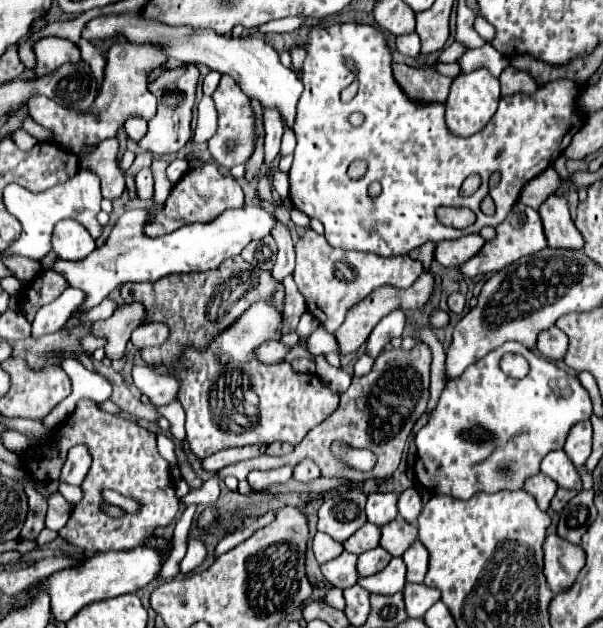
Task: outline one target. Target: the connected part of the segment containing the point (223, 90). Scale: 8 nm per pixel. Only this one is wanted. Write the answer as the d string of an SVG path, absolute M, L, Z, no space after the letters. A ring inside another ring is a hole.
M231 76L221 78L213 94L213 102L219 114L219 126L217 134L209 140L209 152L219 166L229 170L235 164L245 164L245 160L249 160L249 156L253 154L253 144L257 144L257 140L253 140L253 132L257 132L257 120L253 120L251 100L239 90L237 82Z

